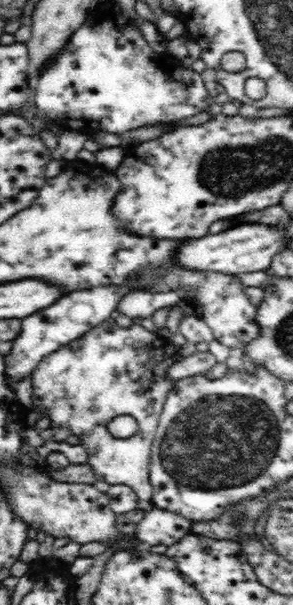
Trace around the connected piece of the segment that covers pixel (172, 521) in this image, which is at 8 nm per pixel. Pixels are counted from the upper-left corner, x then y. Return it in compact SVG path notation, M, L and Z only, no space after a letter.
M155 509L146 512L145 517L135 525L134 534L144 545L172 546L180 542L191 531L191 521L173 512Z

